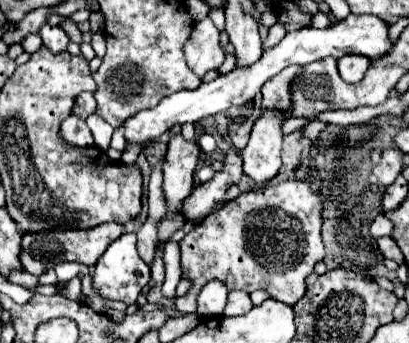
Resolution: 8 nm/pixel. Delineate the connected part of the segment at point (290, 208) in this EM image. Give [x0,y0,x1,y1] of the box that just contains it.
[176,179,326,314]

